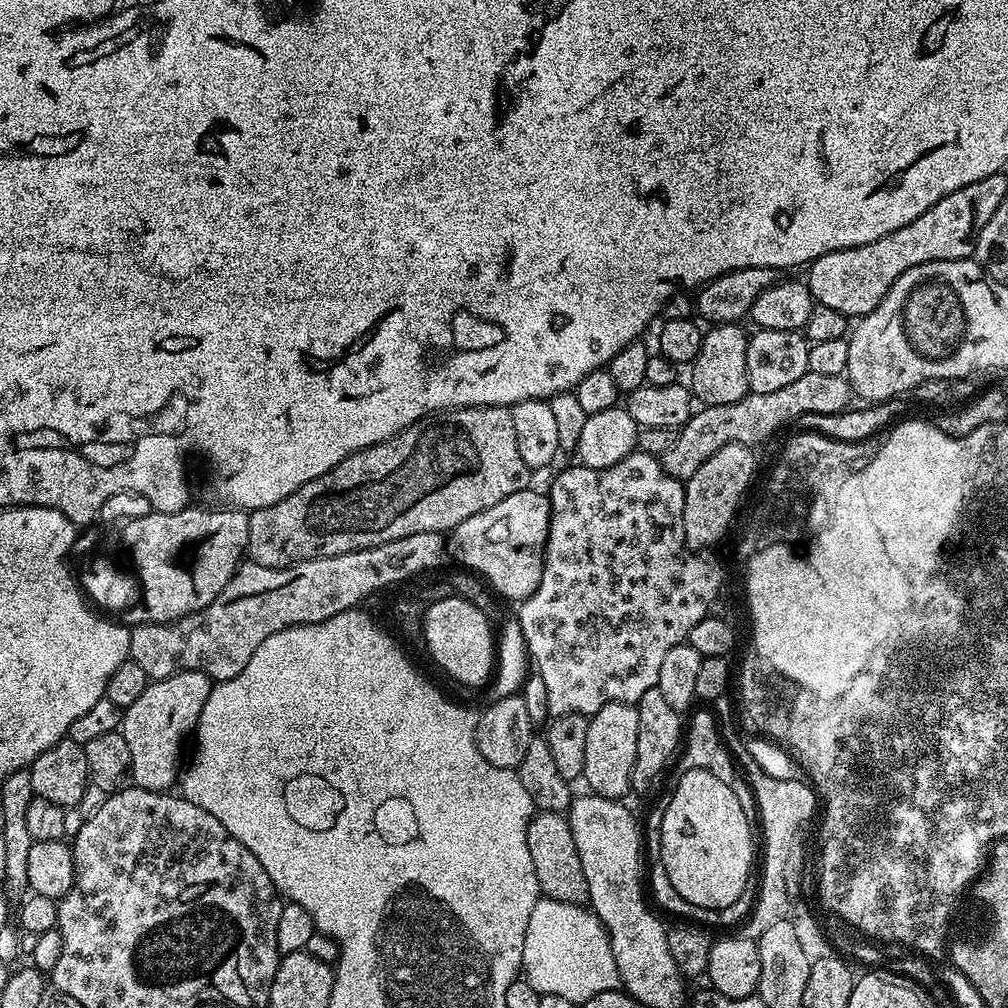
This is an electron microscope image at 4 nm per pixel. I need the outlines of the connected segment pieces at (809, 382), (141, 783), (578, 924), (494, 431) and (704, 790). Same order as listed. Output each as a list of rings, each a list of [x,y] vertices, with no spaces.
[[[807,372],[798,378],[798,382],[790,382],[790,386],[781,386],[771,394],[754,394],[749,392],[738,402],[730,402],[726,406],[709,404],[693,411],[684,427],[675,433],[676,441],[665,450],[662,463],[666,471],[677,480],[687,481],[710,458],[710,454],[718,454],[722,446],[731,444],[763,445],[771,441],[779,428],[788,423],[799,422],[806,414],[834,414],[845,411],[853,403],[854,393],[851,384],[844,376],[834,374],[814,374]]]
[[[179,672],[170,678],[153,680],[131,706],[123,709],[120,717],[119,731],[130,746],[130,780],[137,788],[145,788],[151,792],[168,792],[171,784],[177,783],[182,772],[180,755],[184,752],[184,739],[191,737],[200,721],[202,706],[206,706],[206,698],[210,698],[210,690],[214,681],[205,672]]]
[[[545,898],[536,901],[530,923],[526,925],[520,967],[523,979],[528,980],[541,996],[570,998],[577,1006],[582,1006],[596,994],[614,992],[621,987],[607,928],[595,912],[579,904]]]
[[[498,406],[450,408],[447,412],[423,416],[418,422],[414,422],[406,430],[394,434],[390,439],[350,454],[342,462],[338,462],[338,466],[326,470],[326,474],[314,478],[314,482],[306,482],[306,486],[302,486],[298,490],[294,490],[294,494],[282,498],[282,502],[274,502],[274,506],[255,509],[248,518],[246,556],[251,563],[258,566],[289,568],[292,564],[301,564],[307,560],[350,554],[358,550],[382,546],[386,542],[394,542],[398,538],[406,538],[410,534],[422,534],[423,532],[444,534],[462,522],[466,522],[466,518],[470,518],[482,510],[490,510],[490,506],[498,506],[498,502],[502,502],[502,498],[510,498],[510,494],[529,487],[528,476],[530,476],[530,470],[526,466],[526,462],[522,462],[522,454],[518,454],[518,434],[514,434],[514,418],[508,408]]]
[[[690,769],[679,773],[680,781],[672,792],[672,797],[664,804],[665,817],[662,818],[661,848],[658,855],[659,867],[670,883],[687,902],[706,908],[724,908],[737,902],[747,884],[752,870],[752,829],[754,824],[746,820],[745,811],[738,802],[737,795],[721,779],[705,769]]]

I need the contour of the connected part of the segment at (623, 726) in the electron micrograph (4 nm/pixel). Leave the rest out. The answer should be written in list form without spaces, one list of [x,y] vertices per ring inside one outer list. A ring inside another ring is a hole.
[[[610,702],[588,717],[586,730],[586,762],[583,783],[588,783],[593,793],[611,800],[629,795],[632,786],[634,758],[638,754],[638,710],[635,704]]]

